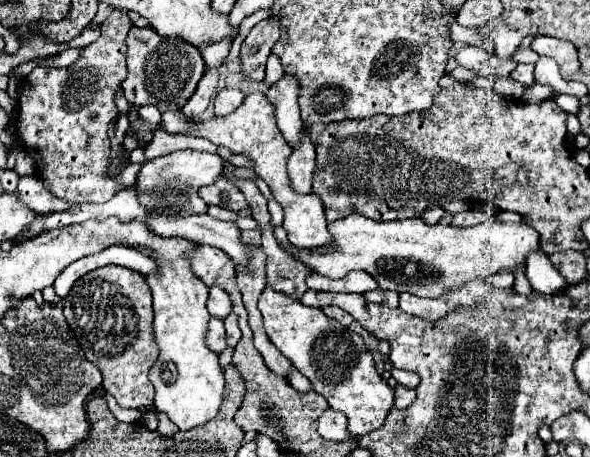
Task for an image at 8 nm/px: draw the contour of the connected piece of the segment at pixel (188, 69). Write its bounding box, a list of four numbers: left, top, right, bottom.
[121,27,205,113]

